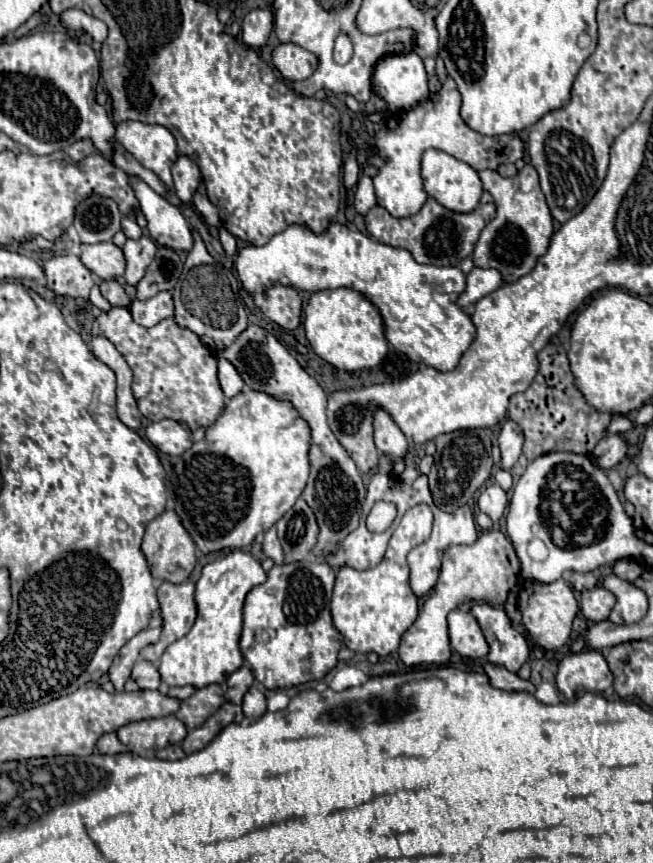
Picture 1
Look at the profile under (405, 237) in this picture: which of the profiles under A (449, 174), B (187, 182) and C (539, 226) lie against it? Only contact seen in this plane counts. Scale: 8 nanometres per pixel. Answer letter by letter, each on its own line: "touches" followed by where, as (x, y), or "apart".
A: touches (449, 208)
B: apart
C: touches (484, 227)

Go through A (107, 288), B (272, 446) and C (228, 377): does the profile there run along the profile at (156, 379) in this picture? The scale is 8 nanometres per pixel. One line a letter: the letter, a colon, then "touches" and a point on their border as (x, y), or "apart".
A: touches (121, 306)
B: touches (218, 415)
C: touches (218, 380)

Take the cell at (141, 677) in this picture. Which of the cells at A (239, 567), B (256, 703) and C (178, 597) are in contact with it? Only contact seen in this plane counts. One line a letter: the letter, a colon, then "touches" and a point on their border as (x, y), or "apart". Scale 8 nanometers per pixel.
A: touches (160, 674)
B: apart
C: touches (148, 660)

